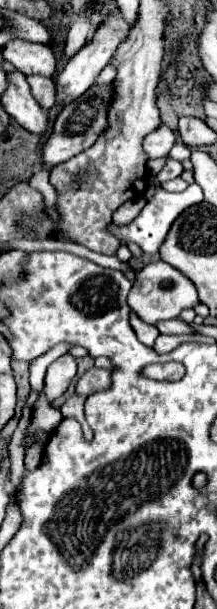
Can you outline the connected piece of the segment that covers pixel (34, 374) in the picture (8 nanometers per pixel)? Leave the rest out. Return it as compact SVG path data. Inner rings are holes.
M57 344L57 346L51 348L49 352L41 354L37 360L33 358L33 360L29 362L29 382L31 382L31 388L33 388L33 390L37 390L37 392L41 394L41 390L43 390L43 378L45 378L47 366L49 366L53 360L57 360L61 354L65 354L67 350L69 350L67 344Z

